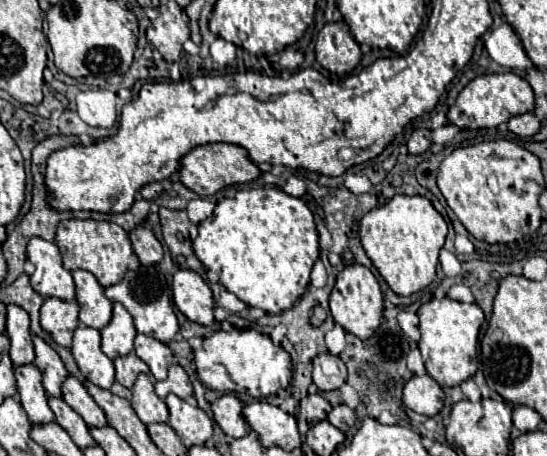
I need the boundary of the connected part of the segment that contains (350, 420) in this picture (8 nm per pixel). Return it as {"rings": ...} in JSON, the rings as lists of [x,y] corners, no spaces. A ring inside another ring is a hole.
{"rings":[[[339,404],[339,406],[335,406],[335,408],[331,410],[331,414],[329,414],[329,418],[327,418],[327,420],[329,420],[333,426],[337,426],[339,430],[347,432],[347,430],[355,424],[357,416],[355,416],[355,412],[353,412],[349,406]]]}

